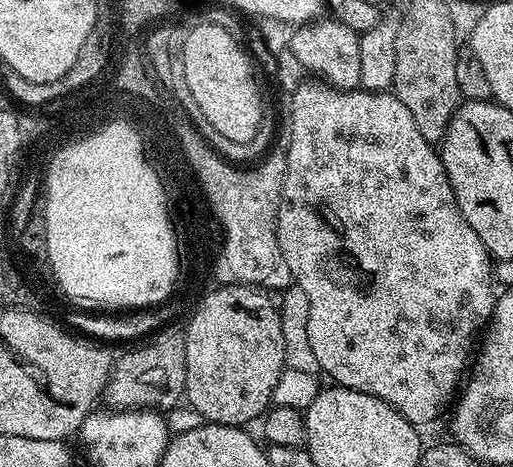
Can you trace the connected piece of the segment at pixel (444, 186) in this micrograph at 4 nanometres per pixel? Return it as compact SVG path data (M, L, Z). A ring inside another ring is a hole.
M303 81L288 101L288 103L290 103L290 124L288 124L290 144L286 150L288 153L288 169L284 173L282 200L278 206L278 244L280 245L280 253L284 253L284 261L288 261L288 269L290 270L290 278L293 286L304 289L304 294L308 297L308 341L312 345L313 355L316 356L318 371L321 372L323 376L326 374L327 377L330 378L330 381L333 381L337 386L347 387L353 391L359 391L360 393L368 393L372 397L376 397L380 401L392 405L392 409L396 409L400 412L409 423L415 425L430 423L446 406L448 406L447 408L451 406L452 400L455 398L456 392L459 390L460 384L464 379L462 370L465 369L466 371L468 364L471 362L472 353L470 355L470 350L472 350L473 347L475 350L476 347L474 334L479 330L478 335L479 332L487 326L491 316L494 314L496 283L492 278L492 256L484 249L484 241L480 241L480 237L476 237L476 229L472 229L472 225L468 225L468 221L464 221L464 217L456 205L456 197L452 193L452 185L446 176L441 154L436 150L435 144L427 141L424 137L424 133L420 133L420 129L416 129L416 121L412 121L412 113L408 113L404 101L397 99L390 91L376 92L365 89L339 91L338 88L330 86L330 84L325 81L314 82L318 83Z

